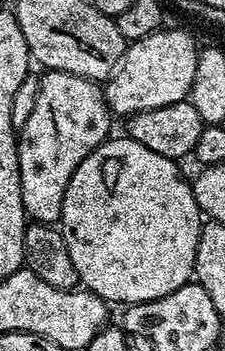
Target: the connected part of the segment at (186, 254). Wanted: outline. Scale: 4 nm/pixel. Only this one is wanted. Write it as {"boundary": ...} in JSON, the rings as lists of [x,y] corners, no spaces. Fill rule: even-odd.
{"boundary":[[[121,134],[118,140],[113,139],[106,139],[105,143],[100,144],[90,156],[83,158],[83,162],[79,162],[79,170],[75,170],[75,174],[71,174],[71,182],[67,182],[67,194],[63,198],[59,229],[67,244],[67,250],[71,253],[71,262],[75,265],[78,281],[88,291],[93,292],[110,305],[128,306],[158,300],[190,283],[191,277],[194,275],[195,254],[199,250],[203,213],[195,202],[192,183],[188,179],[185,181],[181,177],[180,170],[177,169],[180,168],[178,161],[163,158],[163,154],[155,154],[155,150],[147,150],[147,146],[139,146],[139,142],[129,139],[128,135]]]}

